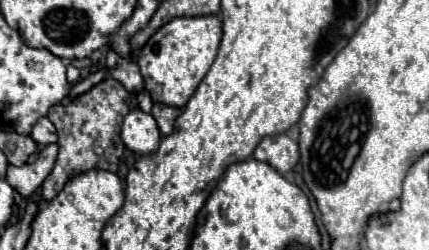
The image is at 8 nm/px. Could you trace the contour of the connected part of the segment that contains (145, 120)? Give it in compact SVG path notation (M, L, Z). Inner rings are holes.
M134 108L128 112L128 116L122 122L120 136L124 144L136 154L156 152L162 140L162 134L154 116L148 112L142 112L140 108Z

